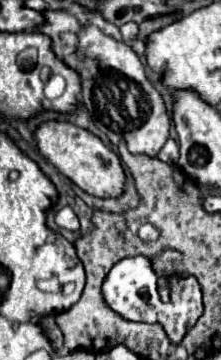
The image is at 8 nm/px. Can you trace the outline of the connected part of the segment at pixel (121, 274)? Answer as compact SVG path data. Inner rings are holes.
M135 256L135 258L123 258L119 260L111 272L107 274L105 282L103 282L103 296L105 302L125 320L131 322L157 322L163 326L167 338L171 344L181 344L181 340L185 338L187 330L191 330L197 320L203 314L203 292L199 282L189 276L189 278L169 278L171 282L171 300L163 302L159 296L159 284L157 284L157 274L151 268L151 262L145 256ZM141 292L147 292L149 298L143 300Z

